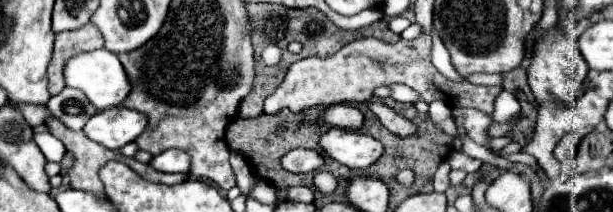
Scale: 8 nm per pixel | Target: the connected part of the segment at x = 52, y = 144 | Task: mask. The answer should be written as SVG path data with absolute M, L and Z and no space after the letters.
M49 132L35 133L33 141L35 141L35 145L39 145L39 149L41 149L41 153L45 155L47 161L57 161L59 163L63 159L65 149L63 149L63 143L55 135L51 135Z

